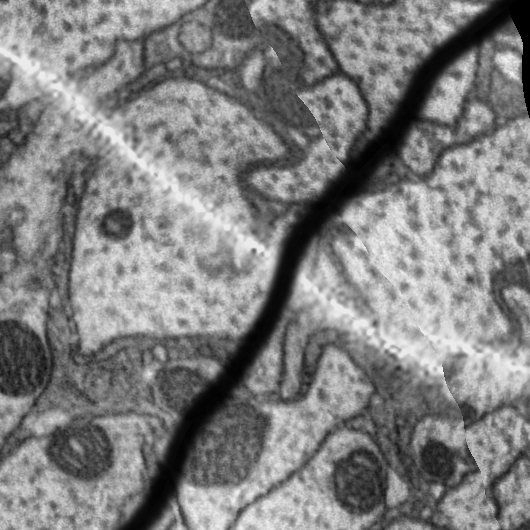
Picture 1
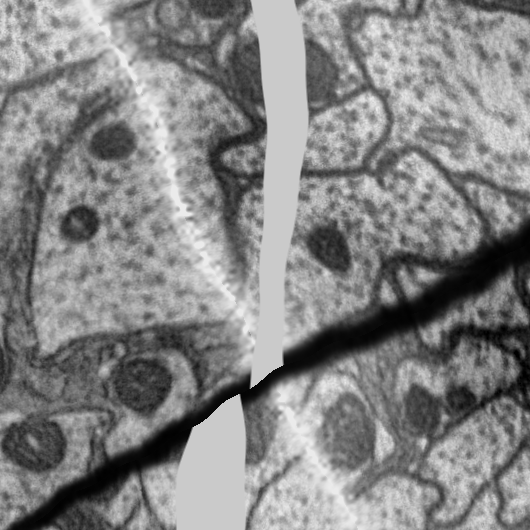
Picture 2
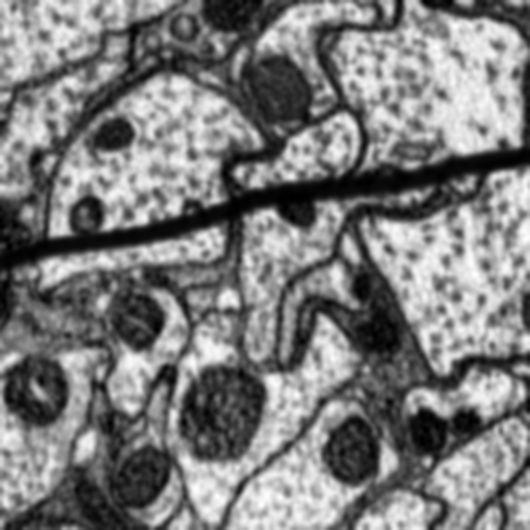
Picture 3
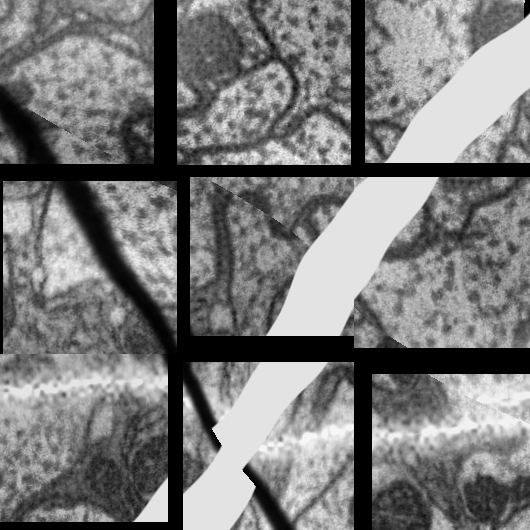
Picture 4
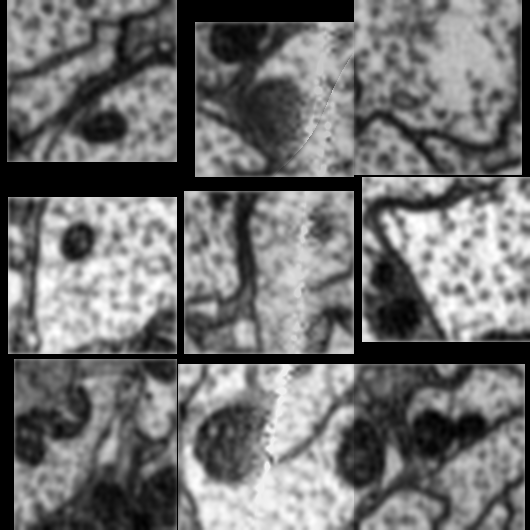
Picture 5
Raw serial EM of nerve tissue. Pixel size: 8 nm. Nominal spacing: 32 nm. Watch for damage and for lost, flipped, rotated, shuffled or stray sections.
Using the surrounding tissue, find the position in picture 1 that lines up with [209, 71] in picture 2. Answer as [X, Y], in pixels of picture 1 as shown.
[234, 92]

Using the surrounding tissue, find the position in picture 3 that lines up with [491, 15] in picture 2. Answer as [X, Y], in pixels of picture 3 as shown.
[472, 24]

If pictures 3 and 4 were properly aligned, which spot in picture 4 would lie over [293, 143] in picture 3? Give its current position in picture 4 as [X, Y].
[226, 95]

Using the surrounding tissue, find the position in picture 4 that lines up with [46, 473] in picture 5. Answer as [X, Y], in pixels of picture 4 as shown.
[39, 443]

